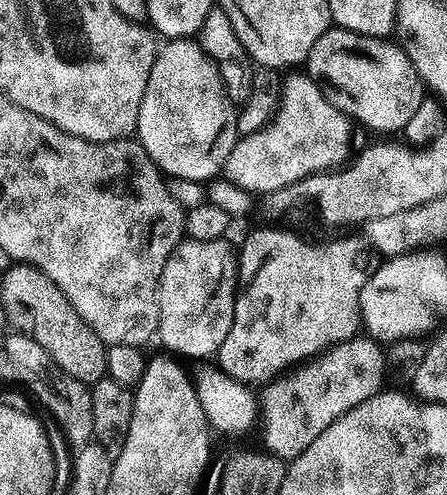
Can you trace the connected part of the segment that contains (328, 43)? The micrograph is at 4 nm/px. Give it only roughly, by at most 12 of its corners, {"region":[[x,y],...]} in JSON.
{"region":[[332,26],[305,71],[351,121],[401,133],[424,98],[402,45]]}

